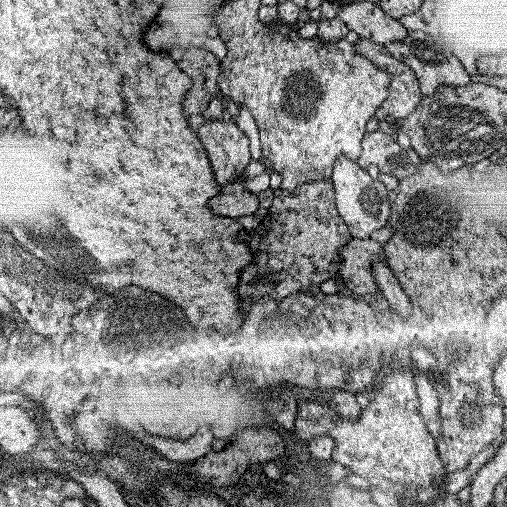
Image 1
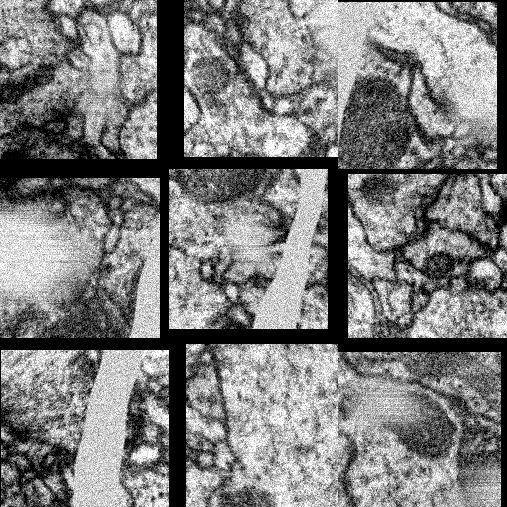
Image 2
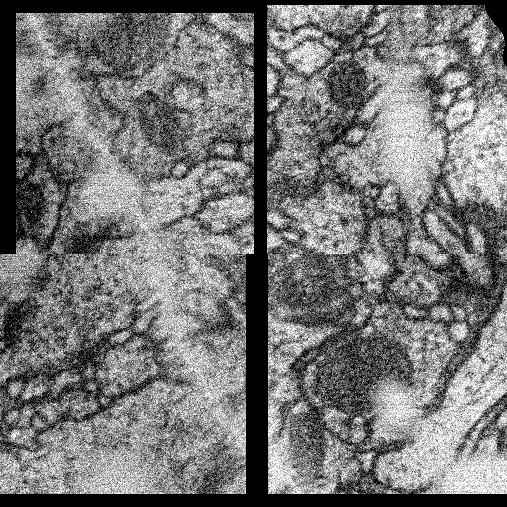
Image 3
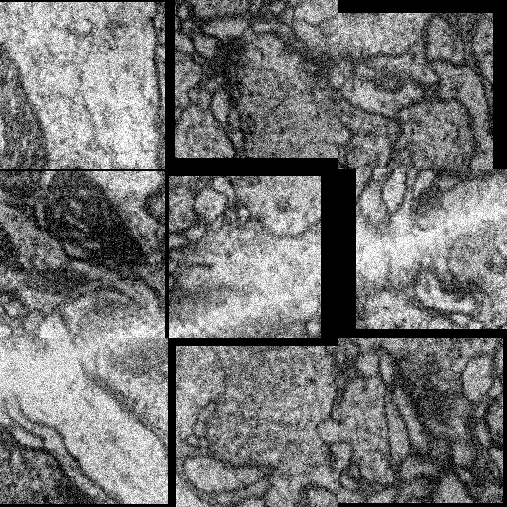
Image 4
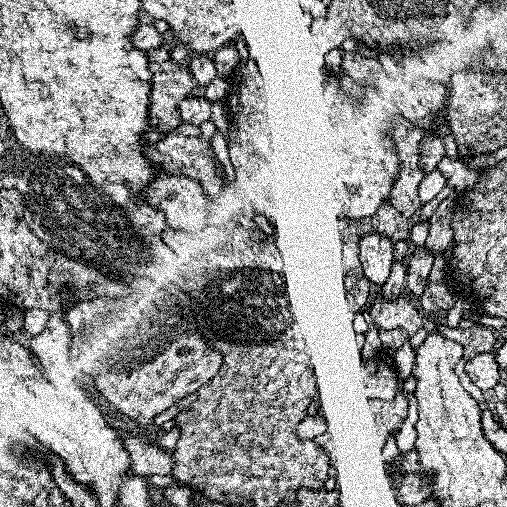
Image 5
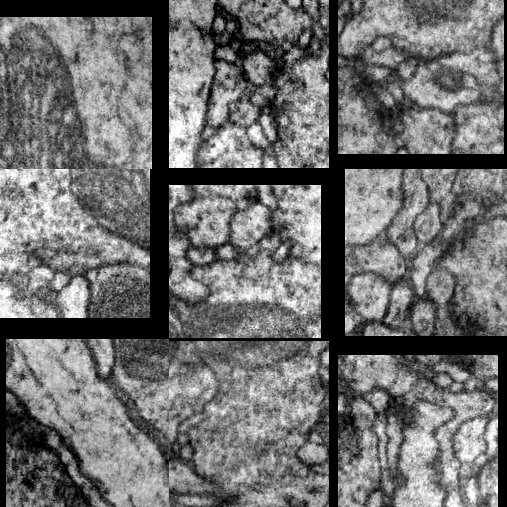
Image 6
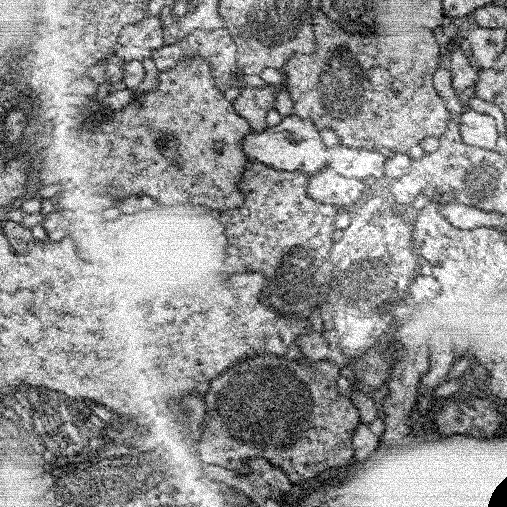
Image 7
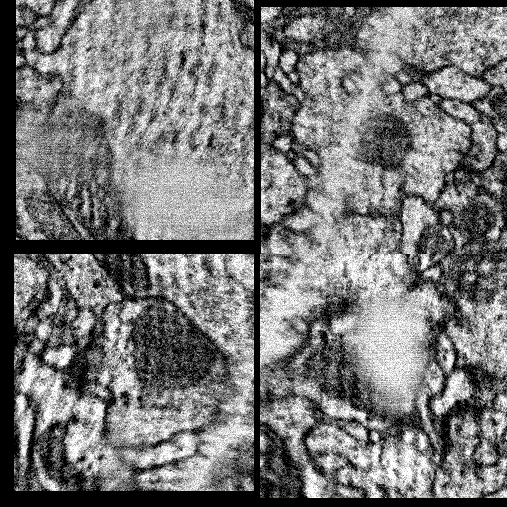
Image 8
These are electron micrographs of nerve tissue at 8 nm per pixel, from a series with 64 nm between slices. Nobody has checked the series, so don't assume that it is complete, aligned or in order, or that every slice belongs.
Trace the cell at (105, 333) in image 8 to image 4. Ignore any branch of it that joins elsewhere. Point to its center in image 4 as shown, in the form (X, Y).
(149, 349)

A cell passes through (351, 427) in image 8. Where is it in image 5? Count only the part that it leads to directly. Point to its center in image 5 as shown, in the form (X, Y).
(315, 425)

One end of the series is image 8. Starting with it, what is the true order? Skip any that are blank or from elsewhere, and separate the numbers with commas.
8, 1, 7, 3, 2, 4, 6, 5

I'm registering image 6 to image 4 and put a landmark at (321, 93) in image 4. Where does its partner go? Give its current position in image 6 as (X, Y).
(366, 107)

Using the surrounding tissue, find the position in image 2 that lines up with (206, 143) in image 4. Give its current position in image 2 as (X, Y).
(313, 310)

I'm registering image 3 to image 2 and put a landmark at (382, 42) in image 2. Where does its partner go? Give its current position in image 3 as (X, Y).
(446, 376)

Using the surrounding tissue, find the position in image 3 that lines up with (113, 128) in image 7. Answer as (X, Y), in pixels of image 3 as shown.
(34, 317)

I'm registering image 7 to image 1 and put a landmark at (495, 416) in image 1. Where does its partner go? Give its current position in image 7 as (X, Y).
(494, 160)

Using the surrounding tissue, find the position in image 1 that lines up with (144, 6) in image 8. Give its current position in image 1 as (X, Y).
(30, 12)

